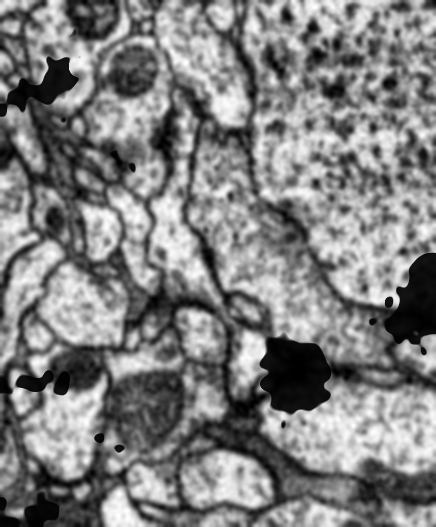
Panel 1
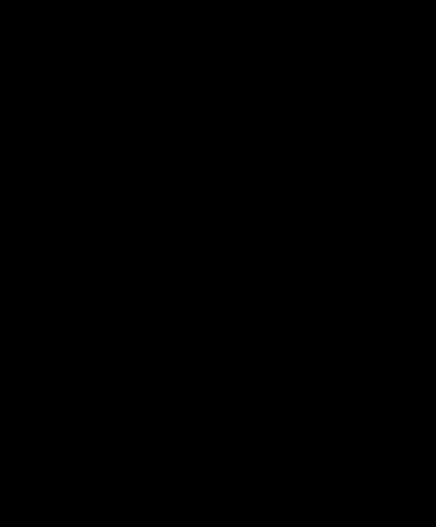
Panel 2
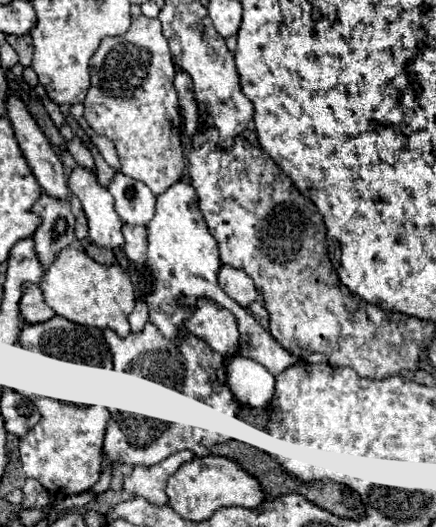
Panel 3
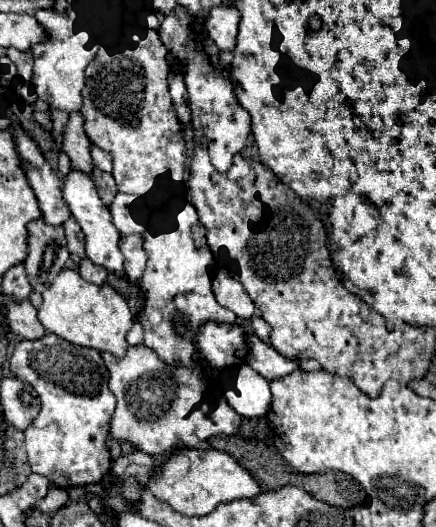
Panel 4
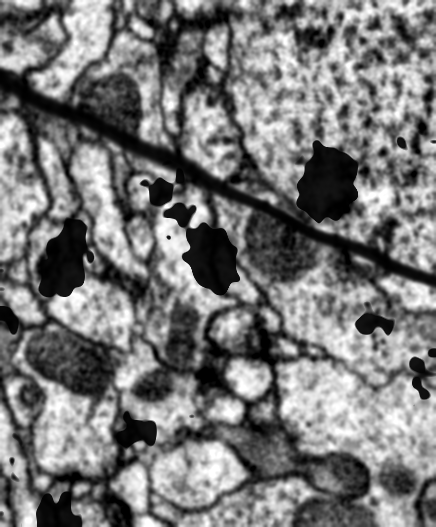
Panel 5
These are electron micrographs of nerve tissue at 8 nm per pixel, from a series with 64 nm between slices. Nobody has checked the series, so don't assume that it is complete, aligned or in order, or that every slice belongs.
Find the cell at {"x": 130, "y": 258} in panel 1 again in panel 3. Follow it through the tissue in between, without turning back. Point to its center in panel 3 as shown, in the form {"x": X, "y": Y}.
{"x": 136, "y": 236}

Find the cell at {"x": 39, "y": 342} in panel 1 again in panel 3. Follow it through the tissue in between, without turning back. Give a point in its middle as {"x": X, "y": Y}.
{"x": 32, "y": 305}

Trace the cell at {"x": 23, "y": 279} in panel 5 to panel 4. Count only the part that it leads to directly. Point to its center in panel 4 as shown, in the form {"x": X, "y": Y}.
{"x": 15, "y": 282}

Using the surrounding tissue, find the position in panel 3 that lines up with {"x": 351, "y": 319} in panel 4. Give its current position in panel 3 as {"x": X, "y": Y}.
{"x": 352, "y": 314}

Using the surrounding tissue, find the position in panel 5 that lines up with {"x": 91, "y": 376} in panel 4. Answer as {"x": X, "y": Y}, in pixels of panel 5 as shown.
{"x": 94, "y": 370}

